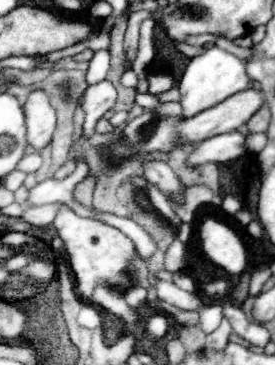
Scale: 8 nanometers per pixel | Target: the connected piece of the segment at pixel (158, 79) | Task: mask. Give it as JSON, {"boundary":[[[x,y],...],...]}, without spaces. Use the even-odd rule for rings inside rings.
{"boundary":[[[166,73],[150,75],[148,77],[148,83],[150,83],[150,93],[164,93],[164,91],[168,91],[168,89],[174,87],[172,75],[166,75]]]}

